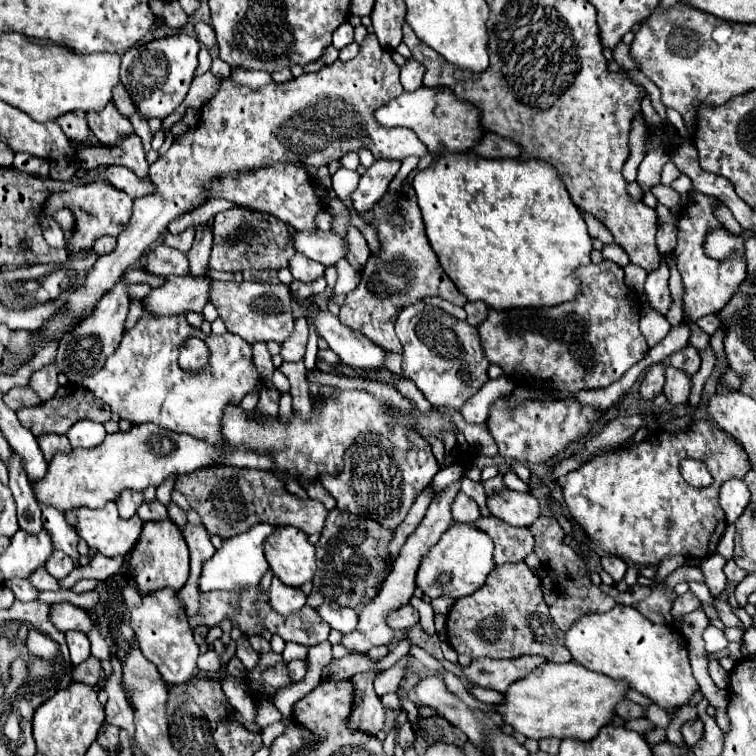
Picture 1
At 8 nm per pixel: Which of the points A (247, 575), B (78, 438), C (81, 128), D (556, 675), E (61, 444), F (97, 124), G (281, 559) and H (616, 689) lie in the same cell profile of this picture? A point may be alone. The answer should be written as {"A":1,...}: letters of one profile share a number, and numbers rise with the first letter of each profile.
{"A":1,"B":2,"C":3,"D":4,"E":5,"F":6,"G":7,"H":4}

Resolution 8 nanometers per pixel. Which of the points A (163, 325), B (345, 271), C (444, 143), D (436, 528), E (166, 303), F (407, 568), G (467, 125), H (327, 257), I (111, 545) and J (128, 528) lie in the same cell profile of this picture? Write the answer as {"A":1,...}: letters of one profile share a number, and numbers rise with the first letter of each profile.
{"A":1,"B":2,"C":3,"D":4,"E":5,"F":4,"G":3,"H":6,"I":7,"J":7}

